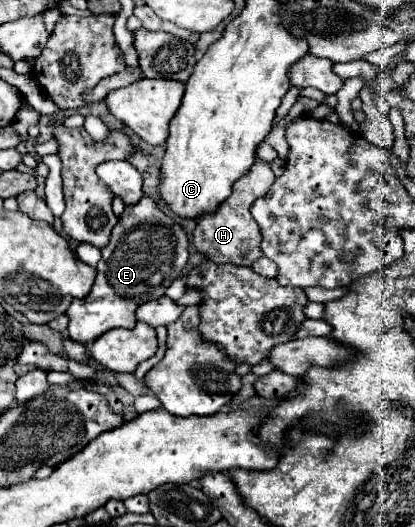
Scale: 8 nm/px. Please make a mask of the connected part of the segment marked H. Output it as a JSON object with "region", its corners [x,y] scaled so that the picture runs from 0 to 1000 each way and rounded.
{"region":[[[619,300],[610,307],[610,315],[600,319],[600,326],[561,349],[557,372],[542,383],[533,383],[518,402],[480,410],[470,440],[465,440],[470,471],[523,501],[605,505],[619,490],[629,490],[634,486],[634,478],[629,478],[629,433],[614,421],[614,414],[605,410],[600,395],[624,372],[634,372],[653,357],[658,342],[663,342],[663,334],[648,319],[648,307]]]}

